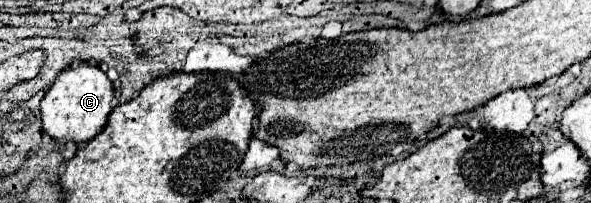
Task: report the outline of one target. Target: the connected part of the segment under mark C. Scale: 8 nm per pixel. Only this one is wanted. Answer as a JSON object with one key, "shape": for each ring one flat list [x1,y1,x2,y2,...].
{"shape":[[80,63,74,69,66,69,56,77,54,85,46,91,40,103,42,133,50,135,60,145,66,145,68,141,78,145,88,143,106,127,108,115,112,111,112,99,114,99,112,83,100,67]]}

